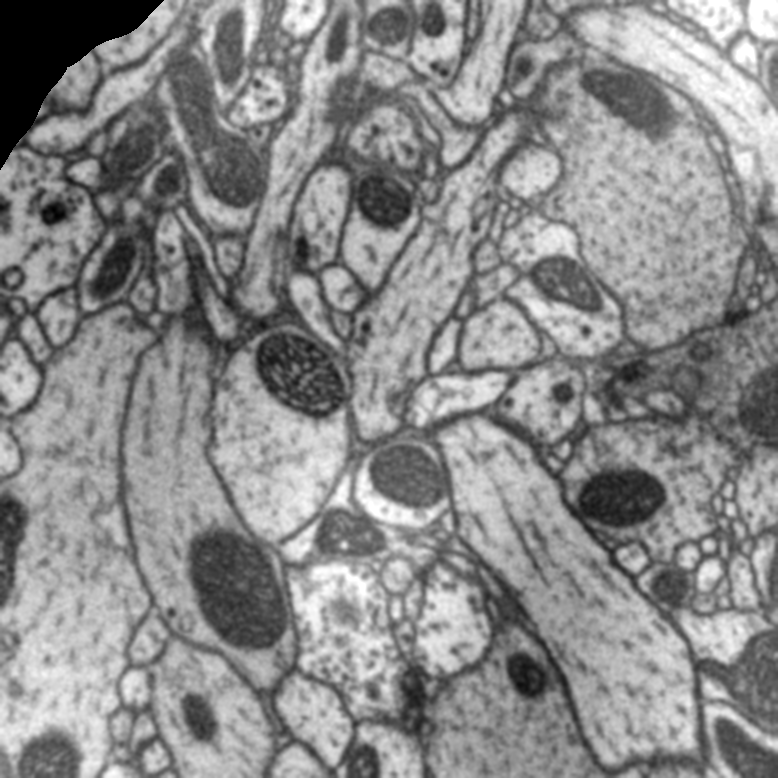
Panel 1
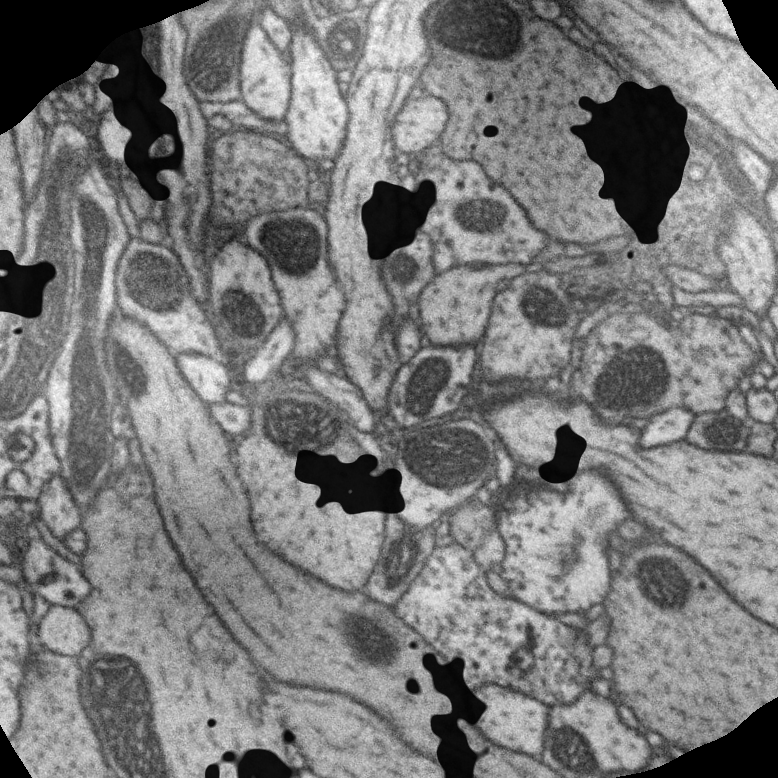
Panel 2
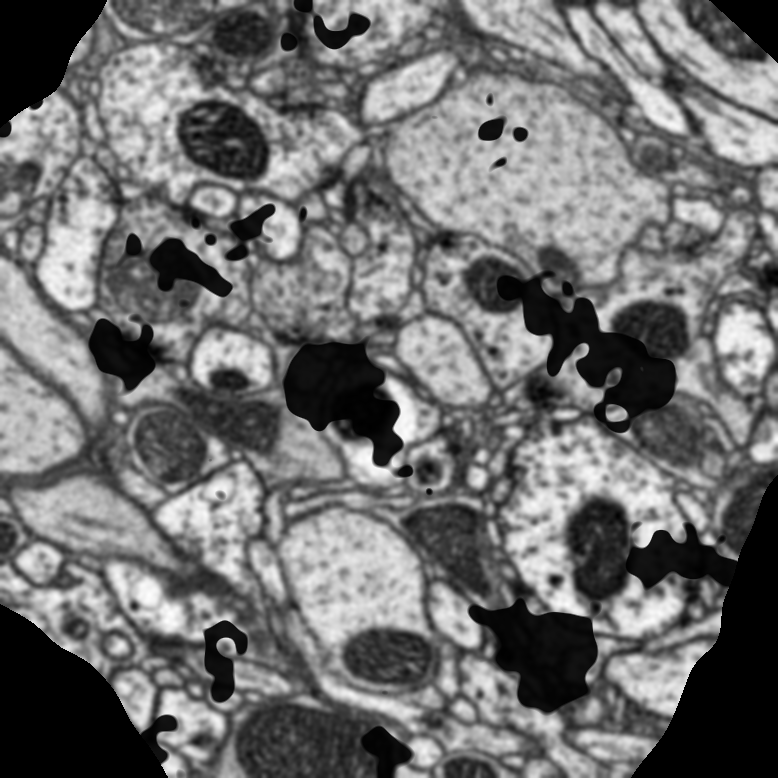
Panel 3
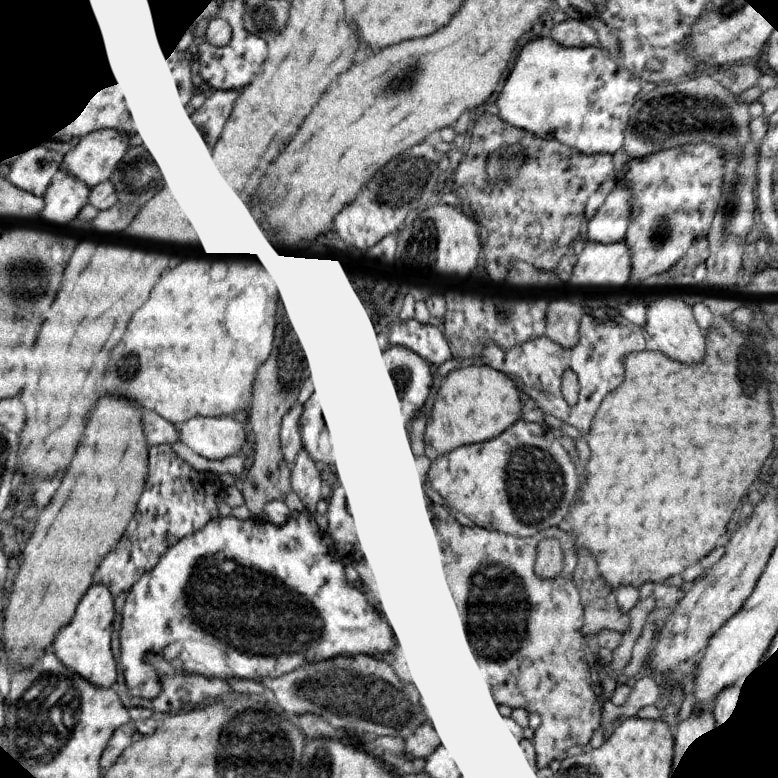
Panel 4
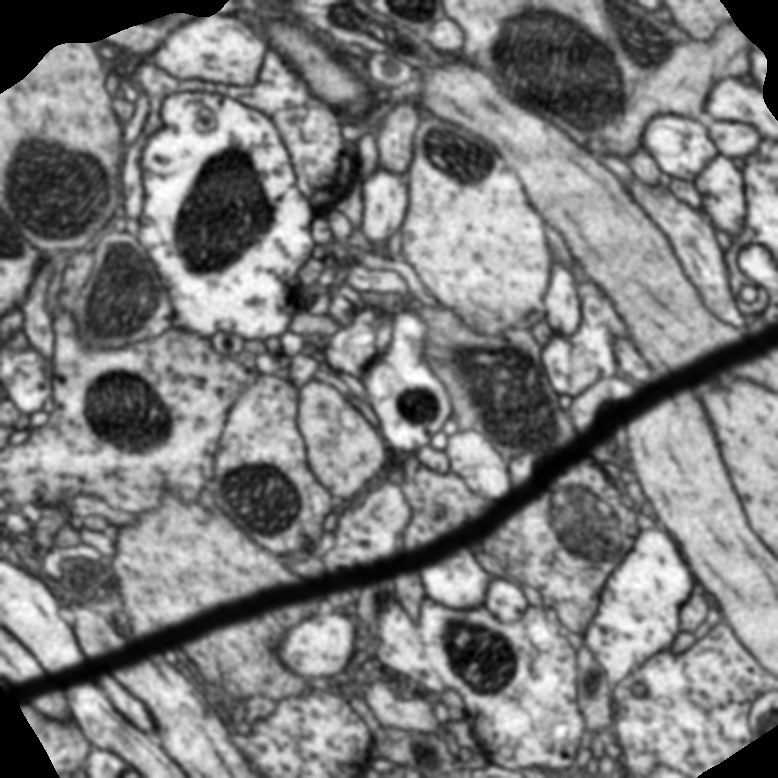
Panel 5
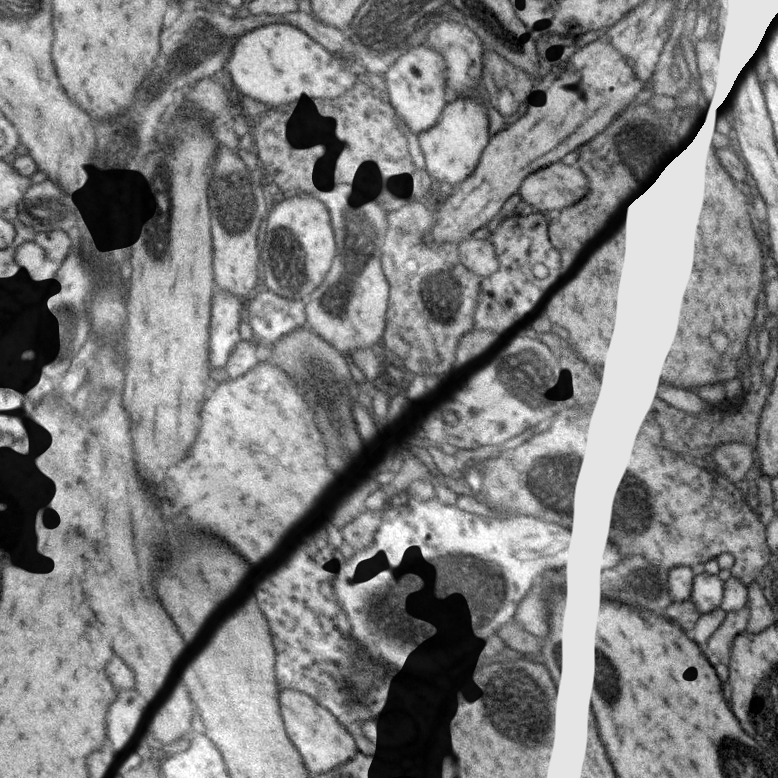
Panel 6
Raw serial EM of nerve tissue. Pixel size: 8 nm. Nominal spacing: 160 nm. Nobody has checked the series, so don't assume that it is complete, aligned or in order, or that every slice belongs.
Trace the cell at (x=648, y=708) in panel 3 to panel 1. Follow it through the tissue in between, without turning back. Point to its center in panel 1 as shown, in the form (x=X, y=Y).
(x=316, y=714)

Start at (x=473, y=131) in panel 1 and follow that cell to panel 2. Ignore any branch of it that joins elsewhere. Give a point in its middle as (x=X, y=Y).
(x=242, y=116)

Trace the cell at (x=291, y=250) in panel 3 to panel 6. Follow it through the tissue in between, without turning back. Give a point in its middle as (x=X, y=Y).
(x=452, y=148)

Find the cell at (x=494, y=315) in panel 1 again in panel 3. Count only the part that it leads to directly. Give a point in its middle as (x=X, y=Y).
(x=435, y=350)

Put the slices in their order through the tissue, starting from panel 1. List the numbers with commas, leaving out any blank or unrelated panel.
1, 2, 6, 4, 5, 3

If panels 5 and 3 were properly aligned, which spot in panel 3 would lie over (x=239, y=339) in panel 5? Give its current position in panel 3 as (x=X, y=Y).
(x=554, y=411)

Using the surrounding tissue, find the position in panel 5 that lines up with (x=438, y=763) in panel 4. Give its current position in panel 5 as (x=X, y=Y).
(x=20, y=385)

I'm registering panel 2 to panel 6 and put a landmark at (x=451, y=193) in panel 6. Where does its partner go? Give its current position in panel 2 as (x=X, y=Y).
(x=345, y=177)

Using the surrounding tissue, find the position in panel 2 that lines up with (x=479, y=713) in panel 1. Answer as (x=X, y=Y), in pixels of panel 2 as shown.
(x=627, y=627)

